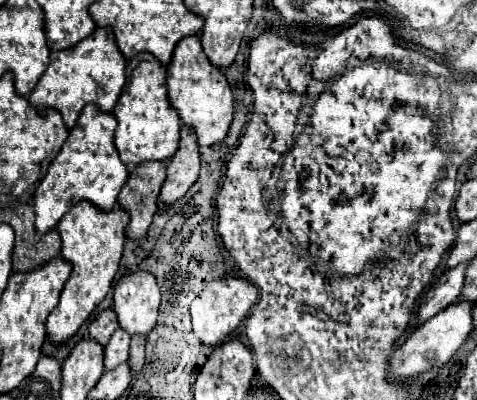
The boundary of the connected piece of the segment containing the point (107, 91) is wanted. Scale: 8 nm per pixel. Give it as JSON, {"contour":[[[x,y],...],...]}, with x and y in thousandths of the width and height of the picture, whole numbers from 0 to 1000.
{"contour":[[[199,70],[199,80],[166,110],[107,130],[107,160],[82,195],[61,250],[82,275],[119,270],[136,300],[136,315],[149,325],[178,260],[203,260],[212,275],[233,280],[254,240],[262,200],[262,145],[245,120],[241,85],[233,70]]]}

